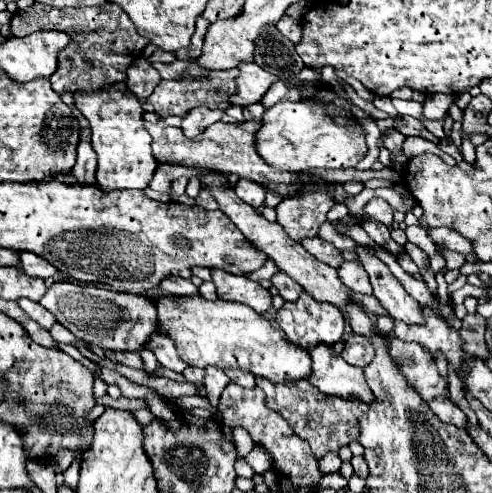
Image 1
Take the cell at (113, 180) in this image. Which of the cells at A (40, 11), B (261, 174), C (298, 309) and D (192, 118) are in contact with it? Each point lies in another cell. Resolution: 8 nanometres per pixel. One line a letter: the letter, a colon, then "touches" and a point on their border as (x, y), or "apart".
A: touches (92, 89)
B: touches (151, 142)
C: apart
D: apart

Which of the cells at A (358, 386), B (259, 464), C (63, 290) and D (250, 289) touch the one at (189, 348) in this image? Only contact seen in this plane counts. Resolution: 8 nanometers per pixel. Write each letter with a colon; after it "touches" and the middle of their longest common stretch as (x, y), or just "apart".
A: touches (311, 364)
B: apart
C: touches (157, 313)
D: touches (243, 303)

